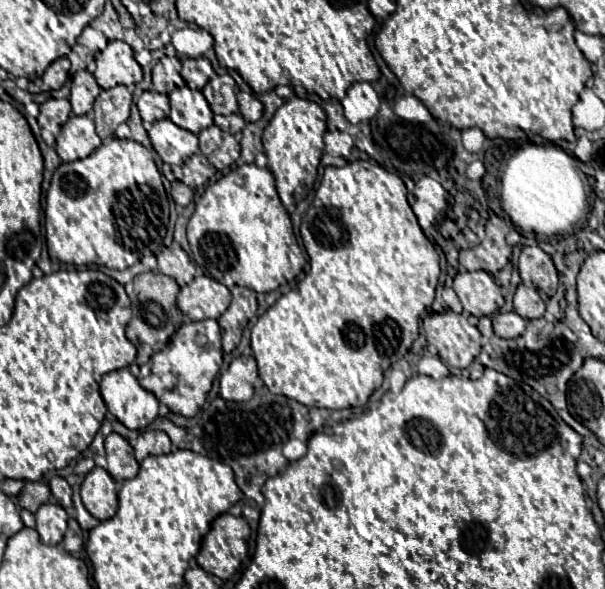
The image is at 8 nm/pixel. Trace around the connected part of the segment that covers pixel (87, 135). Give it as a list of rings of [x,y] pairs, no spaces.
[[[72,115],[60,127],[60,133],[56,137],[56,153],[62,161],[70,163],[88,157],[88,153],[98,149],[100,143],[102,141],[94,131],[94,121],[88,115]]]

